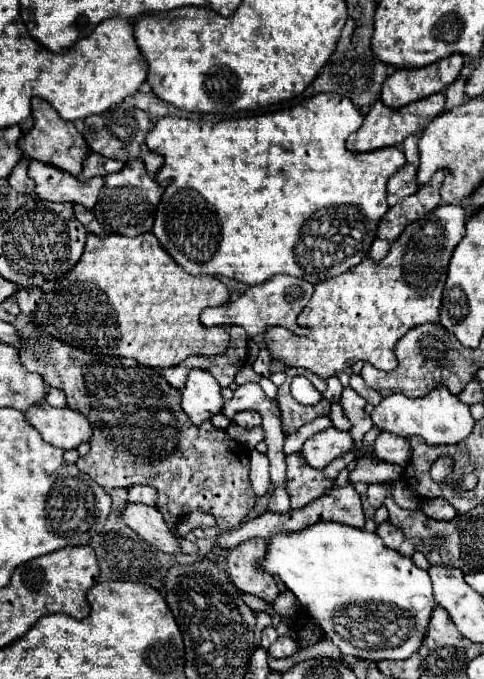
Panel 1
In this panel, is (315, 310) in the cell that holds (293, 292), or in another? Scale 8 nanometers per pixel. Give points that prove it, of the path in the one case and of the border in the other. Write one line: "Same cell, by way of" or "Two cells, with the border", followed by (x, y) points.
Two cells, with the border (264, 336), (269, 328), (275, 326), (285, 327), (296, 335), (309, 335), (309, 328), (298, 325), (297, 318), (300, 311), (312, 298), (314, 286)

